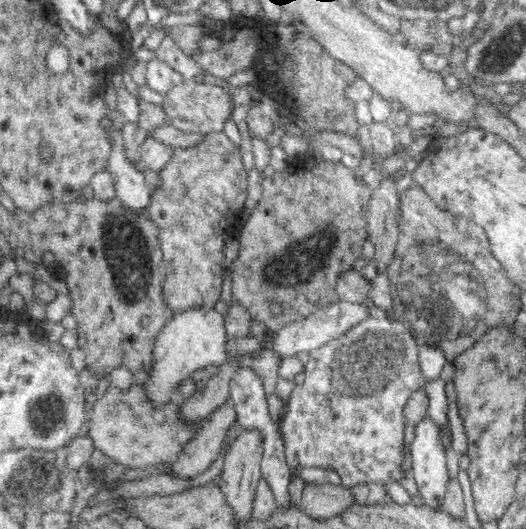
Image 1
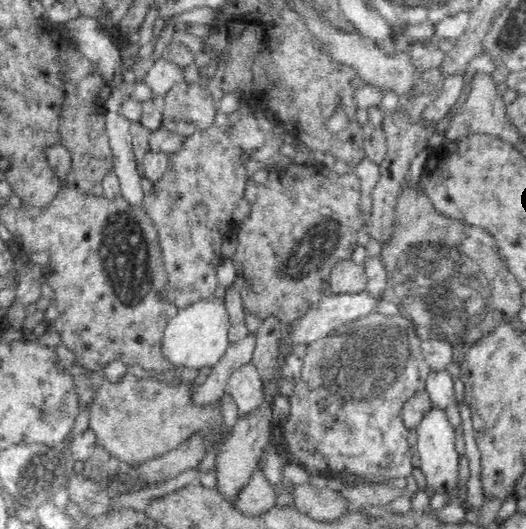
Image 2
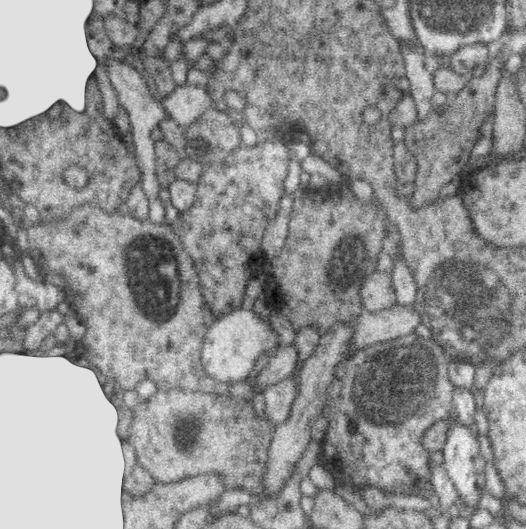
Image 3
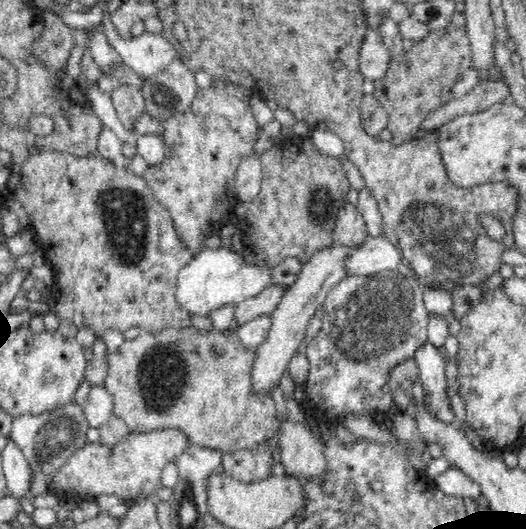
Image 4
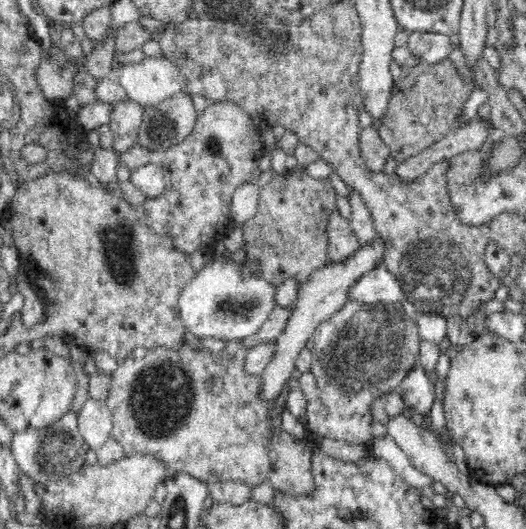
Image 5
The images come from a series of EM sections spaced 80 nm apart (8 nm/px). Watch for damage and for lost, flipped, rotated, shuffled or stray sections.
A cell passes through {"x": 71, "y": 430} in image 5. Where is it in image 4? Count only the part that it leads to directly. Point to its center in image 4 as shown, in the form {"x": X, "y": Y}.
{"x": 48, "y": 438}

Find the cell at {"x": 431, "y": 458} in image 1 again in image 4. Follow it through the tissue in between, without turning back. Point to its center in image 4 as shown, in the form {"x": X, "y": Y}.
{"x": 432, "y": 369}

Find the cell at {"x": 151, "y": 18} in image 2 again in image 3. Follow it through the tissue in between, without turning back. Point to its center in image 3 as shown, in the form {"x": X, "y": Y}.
{"x": 227, "y": 9}

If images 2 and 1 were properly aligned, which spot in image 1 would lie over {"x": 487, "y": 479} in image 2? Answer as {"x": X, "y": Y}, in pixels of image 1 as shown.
{"x": 476, "y": 482}

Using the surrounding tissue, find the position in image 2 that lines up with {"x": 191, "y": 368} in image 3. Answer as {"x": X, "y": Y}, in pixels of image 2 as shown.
{"x": 158, "y": 348}

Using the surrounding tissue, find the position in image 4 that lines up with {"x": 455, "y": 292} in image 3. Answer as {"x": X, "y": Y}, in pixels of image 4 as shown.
{"x": 424, "y": 233}

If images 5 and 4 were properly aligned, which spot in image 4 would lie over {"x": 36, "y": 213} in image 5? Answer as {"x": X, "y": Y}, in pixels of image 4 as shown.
{"x": 43, "y": 183}

